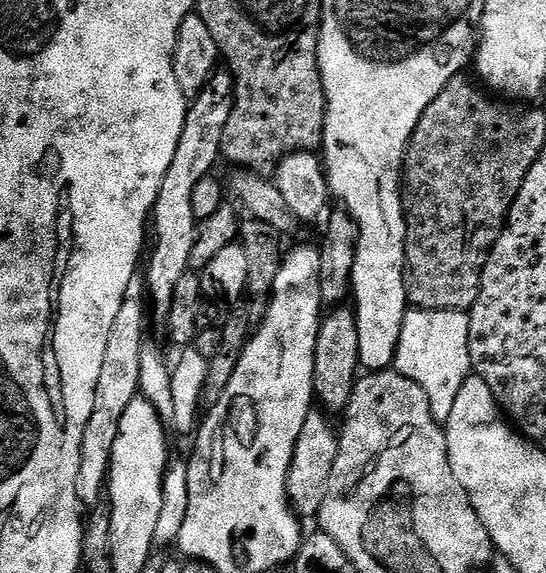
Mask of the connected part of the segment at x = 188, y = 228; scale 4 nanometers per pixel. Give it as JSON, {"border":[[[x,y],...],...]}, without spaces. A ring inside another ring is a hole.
{"border":[[[221,69],[218,70],[211,79],[206,83],[206,85],[199,91],[199,94],[194,96],[194,99],[190,102],[187,108],[187,116],[185,117],[185,125],[181,129],[181,141],[177,141],[177,153],[173,153],[173,162],[169,164],[169,170],[165,172],[165,177],[161,181],[161,189],[157,193],[157,201],[155,202],[155,208],[151,210],[151,217],[149,220],[150,226],[153,228],[153,233],[155,229],[155,248],[151,251],[151,260],[146,260],[145,271],[147,267],[147,287],[145,283],[145,291],[151,294],[151,311],[153,314],[159,318],[159,321],[166,320],[167,314],[170,311],[170,305],[173,304],[173,293],[177,286],[177,281],[189,271],[189,253],[193,253],[193,241],[195,240],[195,228],[197,226],[197,220],[195,214],[193,213],[193,189],[197,185],[197,181],[201,181],[201,177],[212,174],[216,169],[215,162],[220,162],[221,152],[223,150],[223,130],[225,125],[229,121],[229,113],[231,112],[232,105],[234,103],[234,83],[230,72]]]}

